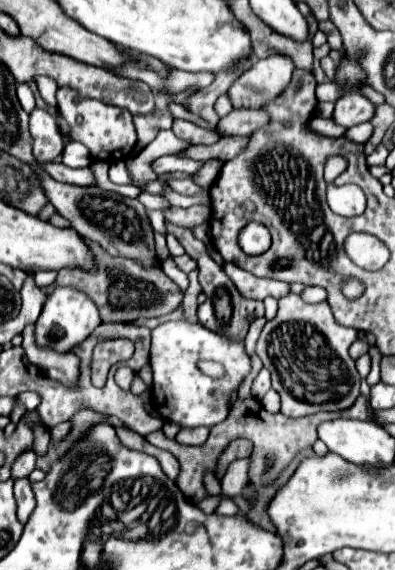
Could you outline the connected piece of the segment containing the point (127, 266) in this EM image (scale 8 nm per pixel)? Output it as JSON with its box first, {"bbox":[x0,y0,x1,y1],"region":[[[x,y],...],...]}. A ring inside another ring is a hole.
{"bbox":[52,238,182,322],"region":[[[82,238],[96,262],[96,270],[82,270],[82,268],[64,268],[58,272],[58,278],[52,286],[74,286],[82,292],[86,292],[98,306],[100,318],[104,322],[120,320],[120,322],[134,322],[140,318],[158,318],[172,310],[176,310],[182,304],[182,292],[180,288],[164,274],[160,266],[152,266],[152,270],[144,270],[140,262],[132,258],[118,258],[110,256],[100,244]]]}

